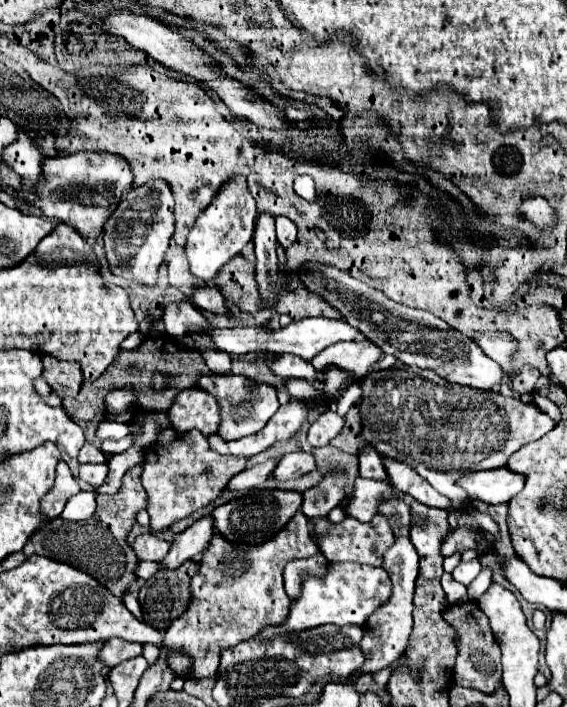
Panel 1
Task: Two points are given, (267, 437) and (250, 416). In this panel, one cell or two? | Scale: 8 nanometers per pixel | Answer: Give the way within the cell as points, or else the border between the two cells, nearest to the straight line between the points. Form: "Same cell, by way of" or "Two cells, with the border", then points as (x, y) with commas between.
Two cells, with the border (216, 433), (219, 434), (222, 440), (228, 442), (235, 442), (243, 437), (254, 435), (265, 427), (280, 406)

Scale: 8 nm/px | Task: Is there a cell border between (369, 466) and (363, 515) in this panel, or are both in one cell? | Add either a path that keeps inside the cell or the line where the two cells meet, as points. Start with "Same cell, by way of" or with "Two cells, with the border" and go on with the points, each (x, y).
Two cells, with the border (360, 476), (364, 477), (365, 479), (374, 479), (377, 481), (388, 480)

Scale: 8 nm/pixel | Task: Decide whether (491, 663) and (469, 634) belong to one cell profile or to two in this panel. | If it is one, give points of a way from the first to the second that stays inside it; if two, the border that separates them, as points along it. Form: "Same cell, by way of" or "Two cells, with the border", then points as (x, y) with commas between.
Same cell, by way of (488, 663)

